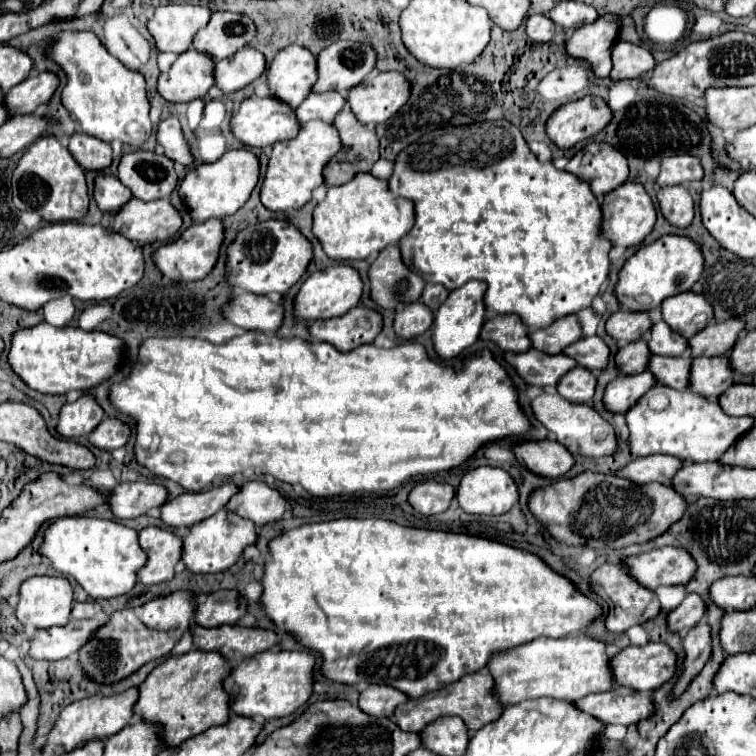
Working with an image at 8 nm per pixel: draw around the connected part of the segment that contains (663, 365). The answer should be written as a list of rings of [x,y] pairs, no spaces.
[[[650,357],[648,371],[656,377],[660,385],[672,387],[676,391],[688,389],[690,379],[690,359],[688,357]]]

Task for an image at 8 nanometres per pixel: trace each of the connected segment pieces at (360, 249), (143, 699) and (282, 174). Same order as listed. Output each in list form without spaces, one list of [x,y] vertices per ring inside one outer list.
[[[370,173],[356,175],[352,181],[330,187],[326,199],[316,205],[312,233],[320,241],[324,253],[334,261],[370,259],[384,247],[398,243],[414,223],[414,205],[398,199],[388,191],[388,183]]]
[[[192,649],[190,653],[180,657],[172,655],[164,663],[160,663],[140,685],[134,713],[144,721],[158,723],[162,727],[160,739],[164,747],[176,747],[186,739],[228,721],[228,693],[222,689],[222,679],[226,679],[228,673],[228,661],[224,661],[224,657],[220,657],[216,651],[210,653]]]
[[[310,121],[294,139],[278,141],[270,153],[260,201],[270,211],[292,211],[300,209],[312,199],[312,191],[322,185],[322,169],[342,149],[340,137],[330,123]]]

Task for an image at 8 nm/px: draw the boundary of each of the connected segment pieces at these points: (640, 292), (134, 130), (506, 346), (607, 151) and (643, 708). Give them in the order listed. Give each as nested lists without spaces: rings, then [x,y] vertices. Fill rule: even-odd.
[[[664,235],[658,241],[640,247],[620,269],[614,295],[620,307],[628,311],[650,311],[666,297],[688,291],[702,275],[704,257],[700,247],[682,235]]]
[[[62,31],[50,43],[46,57],[64,71],[66,87],[62,89],[62,105],[80,121],[84,133],[108,143],[118,139],[130,145],[142,145],[150,137],[150,103],[142,73],[128,69],[112,57],[94,33]]]
[[[494,315],[486,319],[480,339],[494,341],[502,351],[526,351],[532,347],[528,327],[516,315]]]
[[[592,143],[570,159],[566,171],[586,181],[588,185],[592,181],[590,189],[596,199],[602,201],[608,191],[614,191],[628,179],[628,161],[610,145]]]
[[[614,685],[610,691],[586,695],[574,703],[580,711],[592,715],[602,723],[632,725],[646,719],[652,713],[652,701],[638,691]]]

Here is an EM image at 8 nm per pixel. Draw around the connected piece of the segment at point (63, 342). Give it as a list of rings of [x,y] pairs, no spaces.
[[[46,321],[18,329],[12,335],[8,365],[34,391],[64,395],[68,391],[86,391],[112,377],[122,361],[124,343],[102,331],[82,331],[78,327],[54,327]]]

